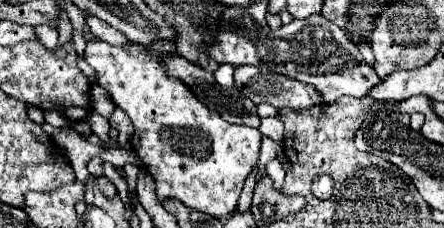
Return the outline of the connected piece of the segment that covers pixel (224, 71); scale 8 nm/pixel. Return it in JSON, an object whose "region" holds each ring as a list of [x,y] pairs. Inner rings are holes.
{"region":[[[220,66],[214,72],[214,76],[220,86],[234,86],[234,68],[232,66]]]}

